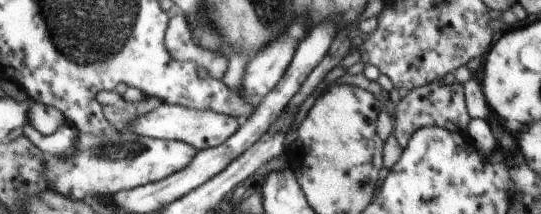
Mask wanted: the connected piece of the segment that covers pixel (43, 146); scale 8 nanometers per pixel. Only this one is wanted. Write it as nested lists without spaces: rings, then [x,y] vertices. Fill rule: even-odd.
[[[28,122],[23,127],[24,136],[30,138],[31,141],[41,150],[43,154],[49,156],[73,156],[75,152],[75,140],[79,138],[79,132],[68,122],[59,126],[51,136],[43,136]]]

